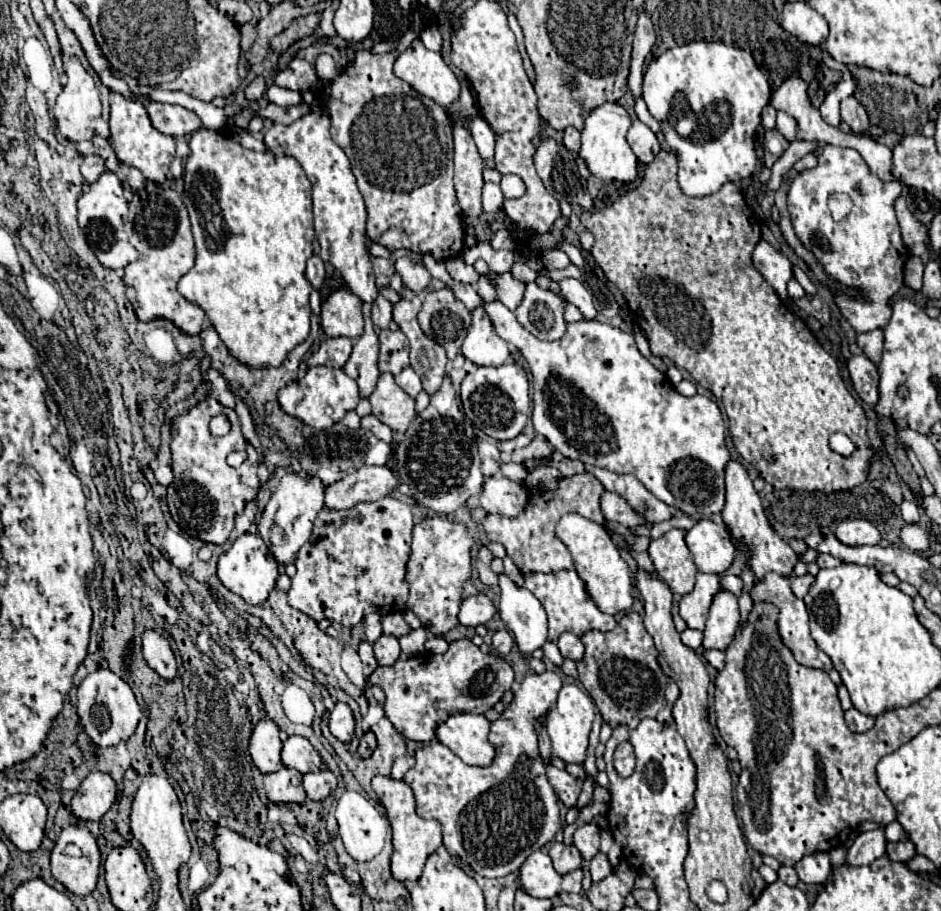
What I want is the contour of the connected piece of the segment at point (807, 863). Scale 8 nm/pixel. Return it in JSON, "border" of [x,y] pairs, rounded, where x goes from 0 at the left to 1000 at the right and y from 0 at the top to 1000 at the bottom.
{"border":[[[863,936],[857,939],[854,943],[850,943],[844,950],[850,967],[854,969],[865,969],[865,971],[874,971],[882,958],[882,939],[880,936]]]}

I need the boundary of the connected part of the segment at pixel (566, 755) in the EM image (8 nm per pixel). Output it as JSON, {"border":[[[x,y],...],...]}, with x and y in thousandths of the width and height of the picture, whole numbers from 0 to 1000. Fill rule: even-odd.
{"border":[[[601,750],[593,761],[591,774],[580,785],[580,800],[582,800],[584,813],[587,813],[587,829],[595,831],[599,838],[618,840],[618,835],[623,831],[625,807],[627,807],[627,800],[629,800],[631,785],[633,785],[631,772],[625,765],[625,761],[610,750]]]}

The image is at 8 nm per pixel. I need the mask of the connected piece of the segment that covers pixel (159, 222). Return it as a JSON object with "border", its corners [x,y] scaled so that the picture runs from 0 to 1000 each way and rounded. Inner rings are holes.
{"border":[[[155,199],[151,210],[142,212],[138,221],[138,238],[142,245],[142,256],[149,262],[147,276],[153,280],[151,286],[142,286],[132,295],[134,326],[140,333],[149,352],[159,352],[164,348],[174,348],[185,352],[200,368],[210,368],[215,363],[217,341],[193,326],[187,317],[189,306],[206,293],[208,276],[202,254],[200,232],[191,214],[183,207],[174,207],[168,201]]]}

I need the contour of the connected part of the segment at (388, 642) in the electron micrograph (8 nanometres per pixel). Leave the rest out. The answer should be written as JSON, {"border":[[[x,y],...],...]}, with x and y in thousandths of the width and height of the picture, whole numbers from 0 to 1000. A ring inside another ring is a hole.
{"border":[[[406,697],[397,706],[397,719],[404,730],[419,730],[425,719],[425,708],[419,697]]]}

